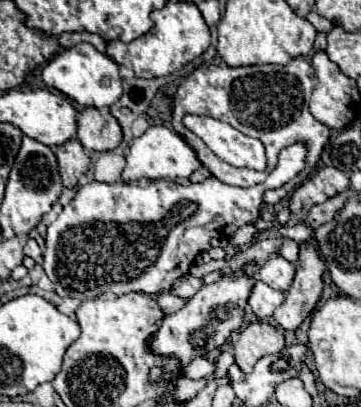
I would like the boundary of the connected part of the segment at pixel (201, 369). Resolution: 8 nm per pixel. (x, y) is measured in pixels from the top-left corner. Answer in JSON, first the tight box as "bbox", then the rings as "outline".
{"bbox":[186,358,212,380],"outline":[[[194,358],[188,366],[186,366],[186,376],[190,380],[200,380],[204,376],[208,376],[212,372],[212,364],[206,358]]]}

